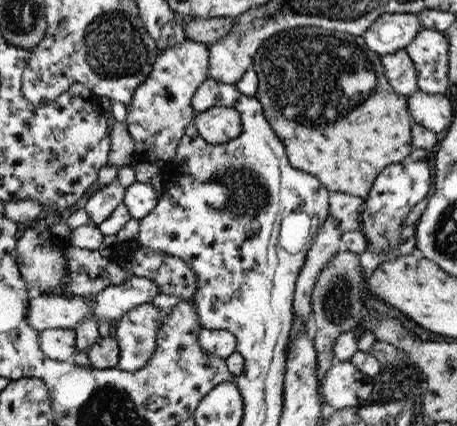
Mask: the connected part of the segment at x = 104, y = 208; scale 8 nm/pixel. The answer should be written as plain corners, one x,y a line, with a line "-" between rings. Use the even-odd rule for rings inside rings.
115,179
92,195
84,209
92,220
91,224
98,226
103,219
107,219
115,211
119,204
124,203
125,191
126,188

